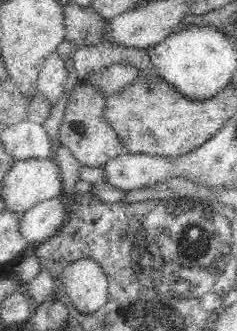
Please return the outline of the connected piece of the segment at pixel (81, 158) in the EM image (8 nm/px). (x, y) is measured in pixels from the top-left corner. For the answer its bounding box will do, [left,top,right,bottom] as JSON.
[59,82,126,167]

